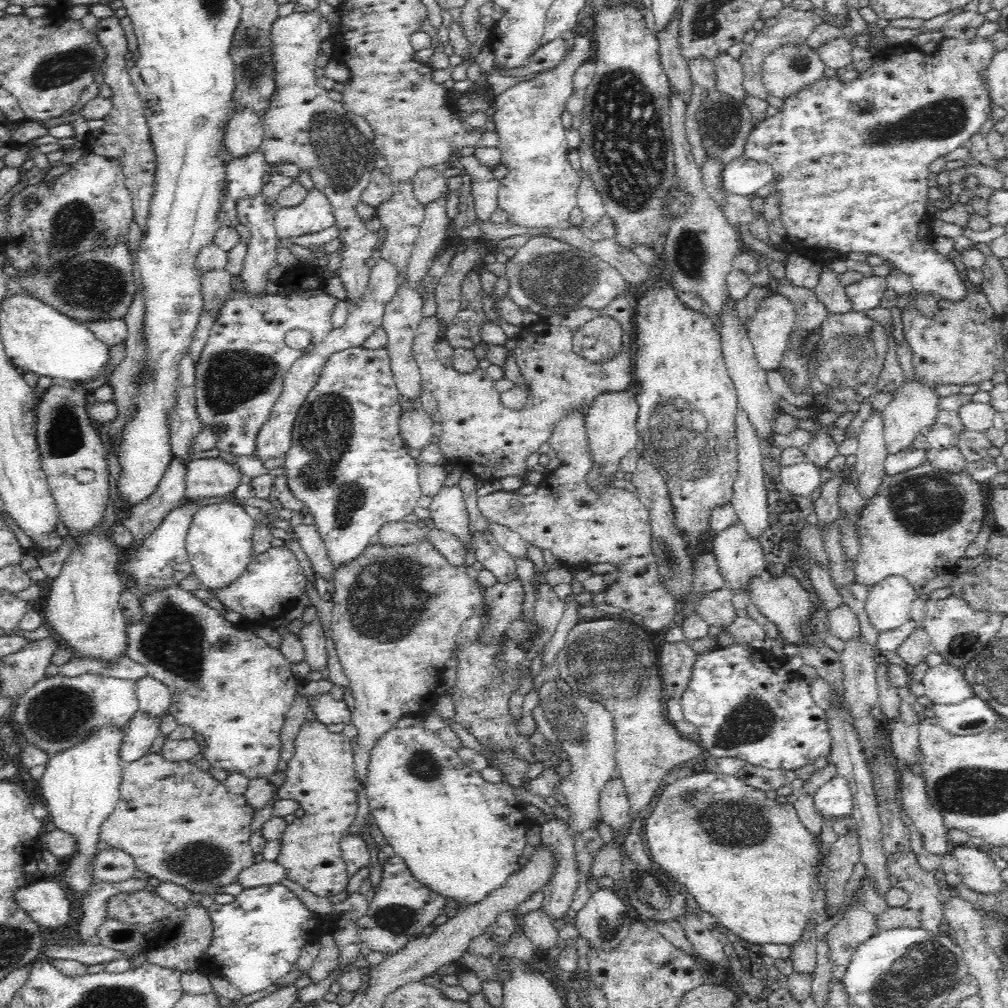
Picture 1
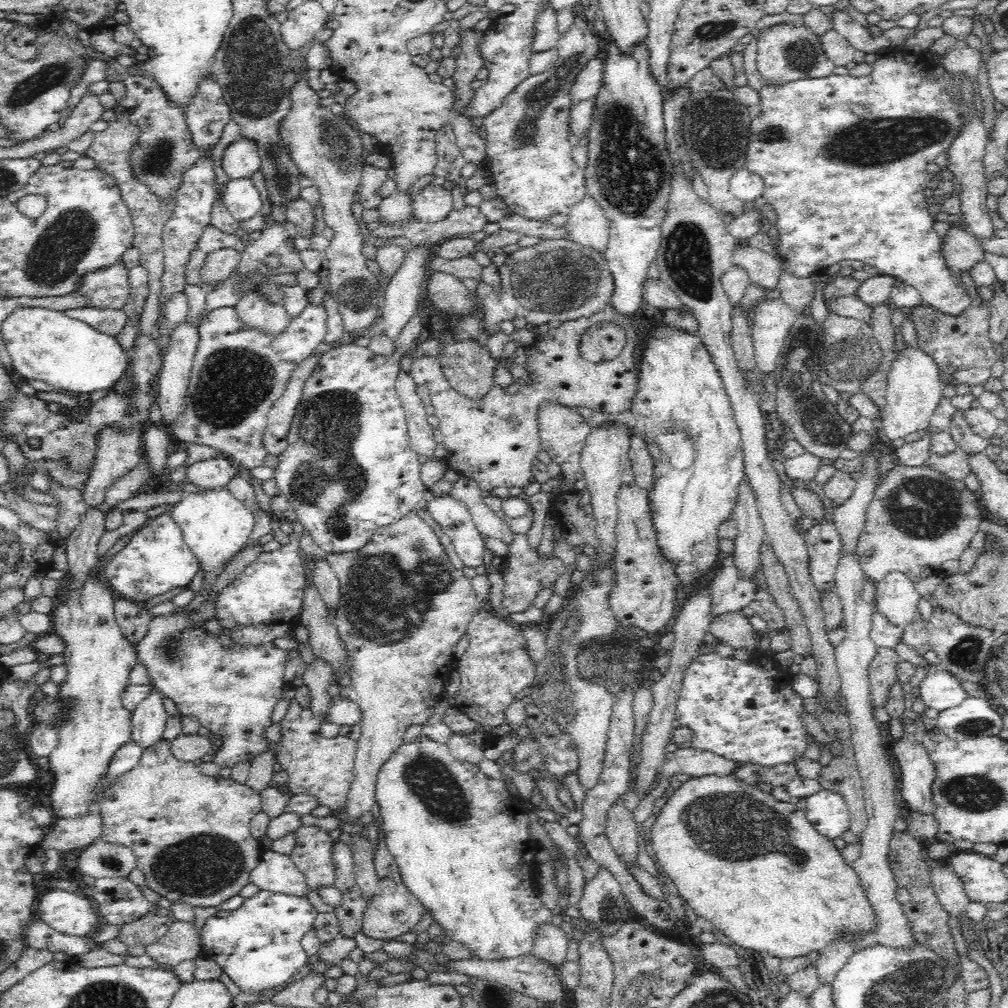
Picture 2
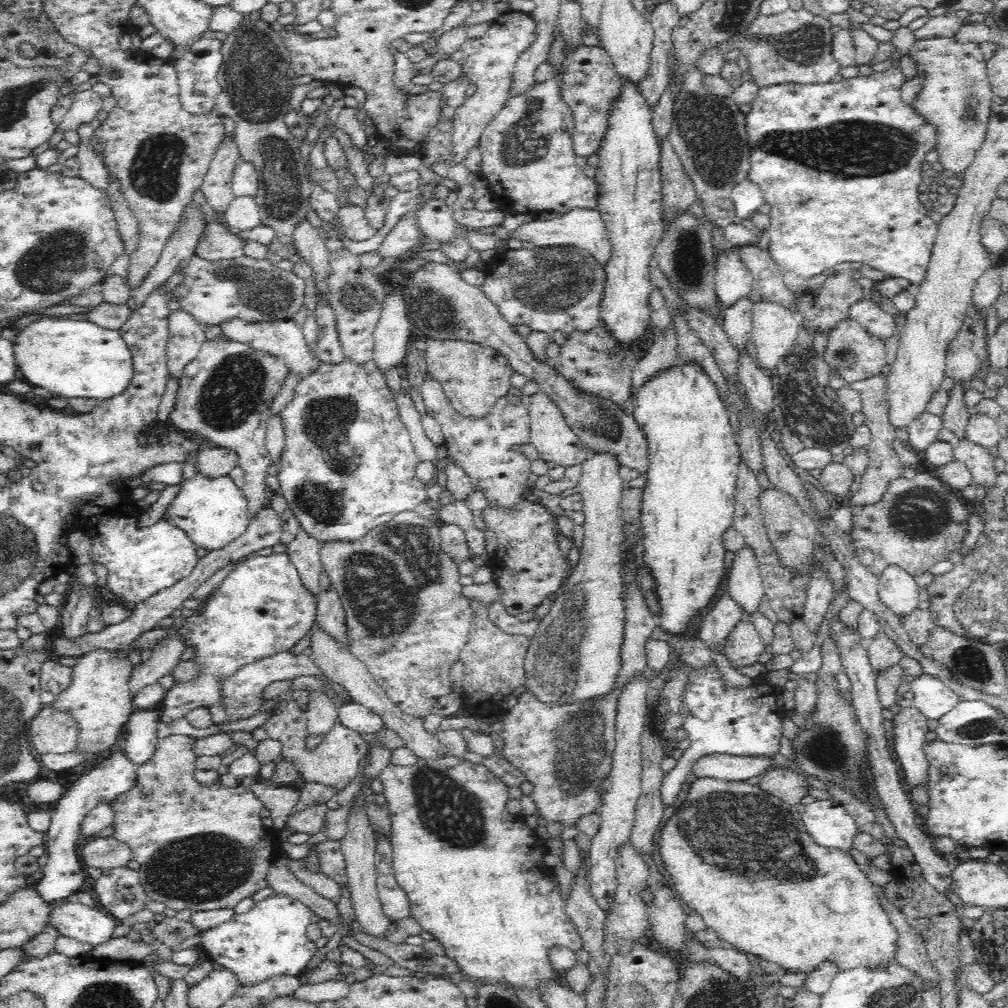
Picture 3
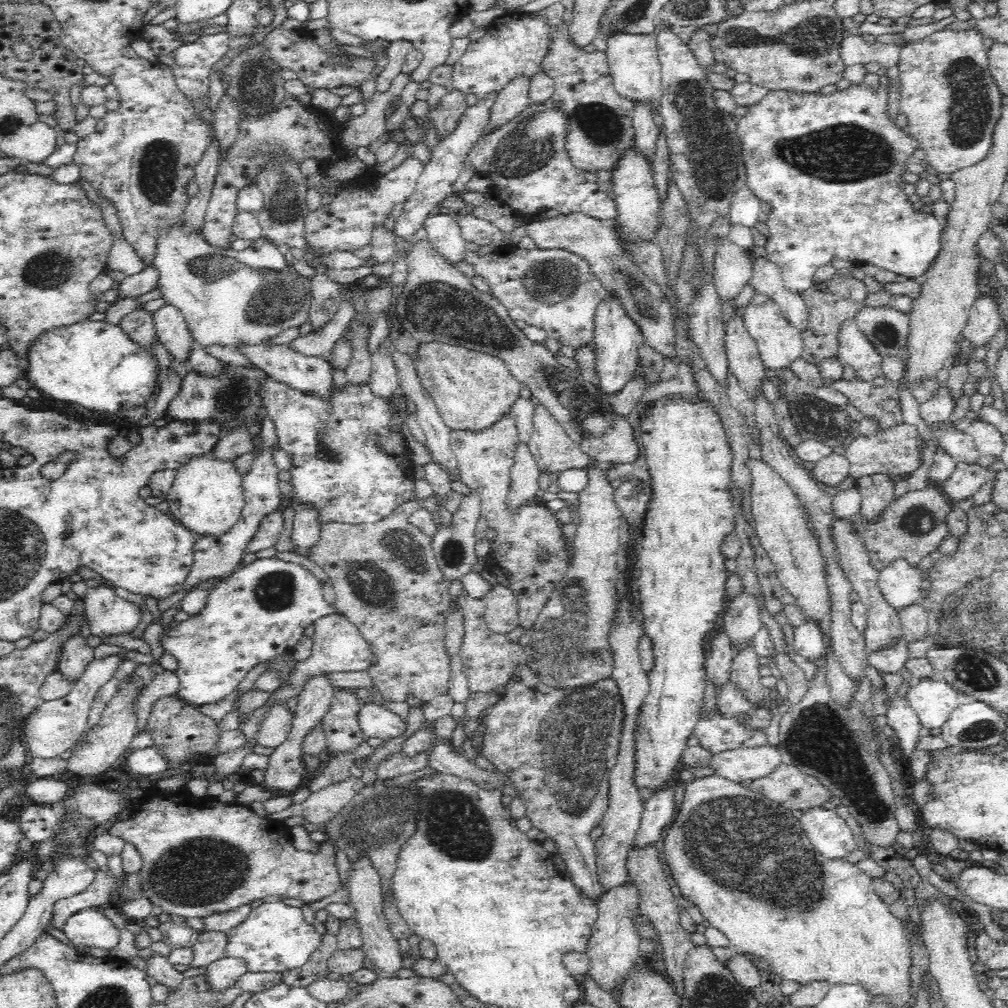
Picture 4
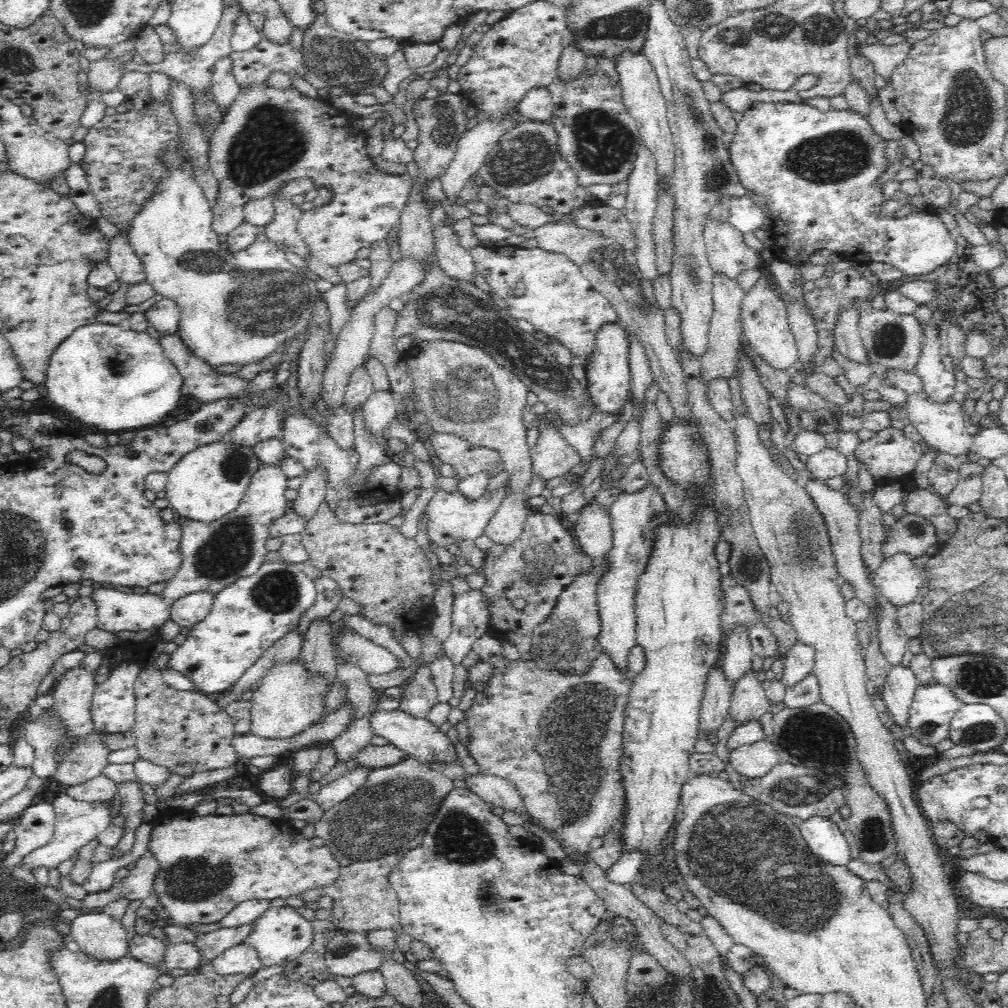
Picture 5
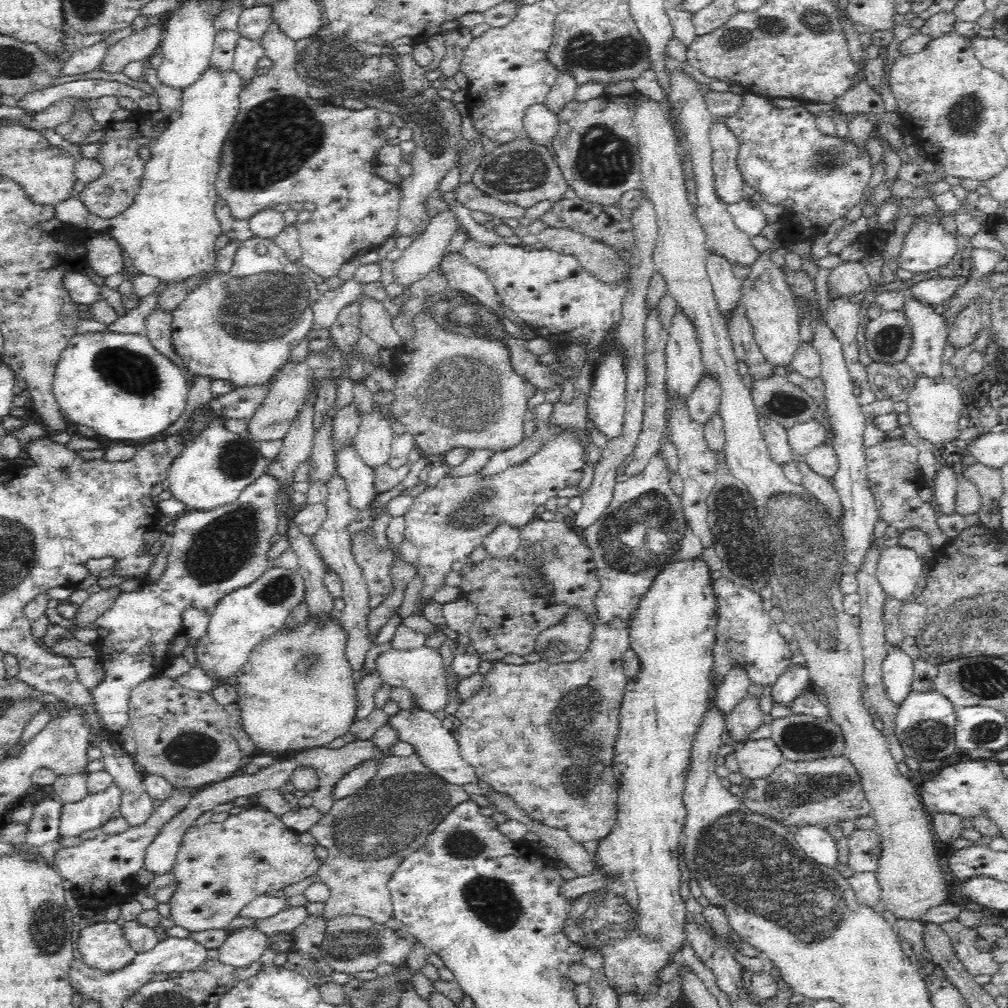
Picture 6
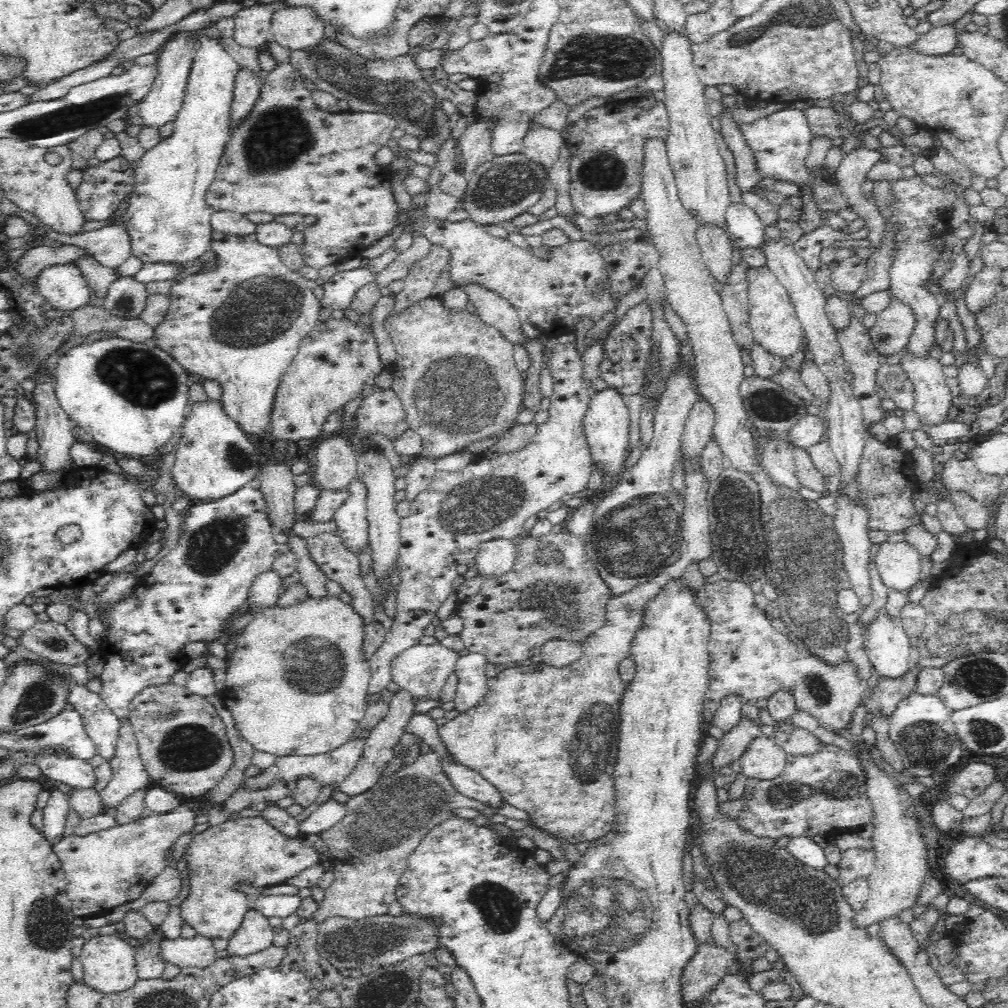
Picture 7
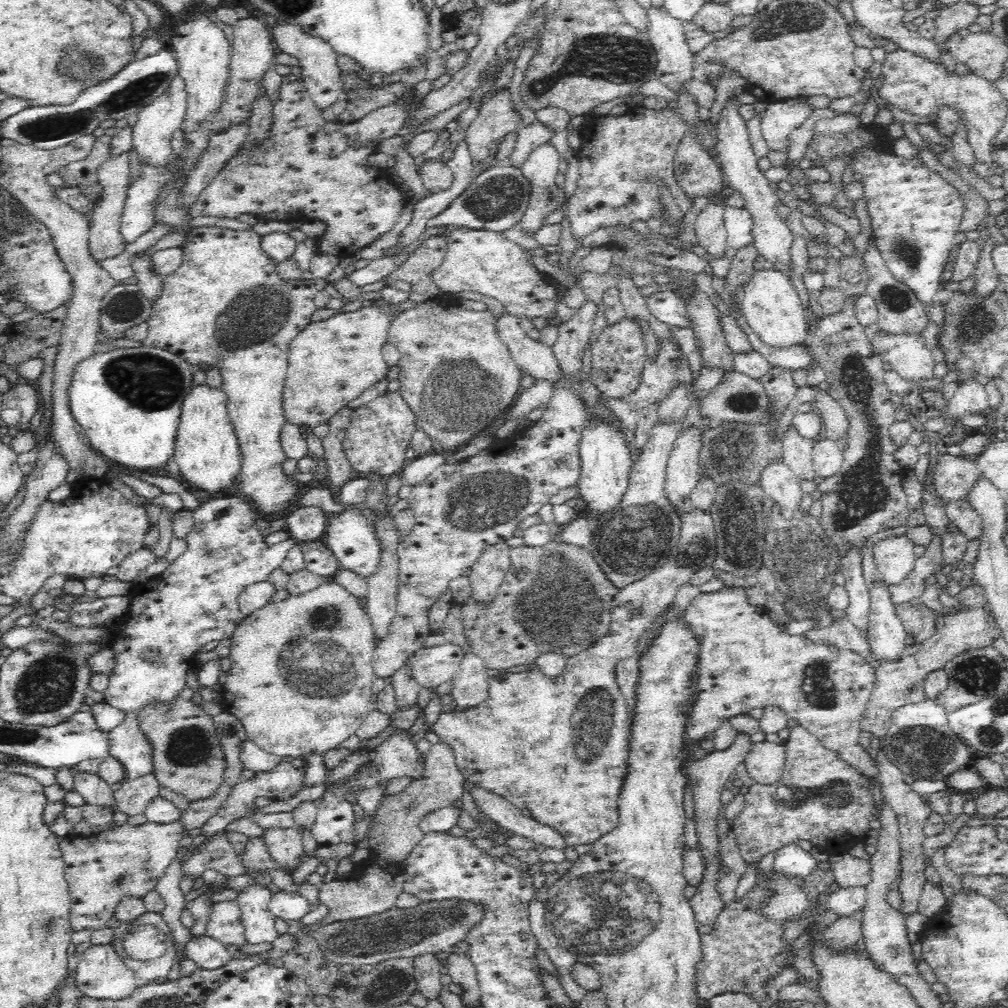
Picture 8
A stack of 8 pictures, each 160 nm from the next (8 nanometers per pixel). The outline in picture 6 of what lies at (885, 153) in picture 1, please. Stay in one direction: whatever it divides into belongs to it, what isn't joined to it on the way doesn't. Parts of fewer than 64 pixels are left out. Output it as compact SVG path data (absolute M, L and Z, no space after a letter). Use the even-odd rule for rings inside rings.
M744 90L740 94L744 99L742 106L723 123L739 142L738 167L744 182L760 193L762 201L784 208L784 216L779 220L782 229L779 238L786 244L798 240L811 241L862 200L863 190L872 176L870 153L855 148L847 137L822 134L816 127L815 118L803 106L778 108L769 104L764 96ZM938 222L913 224L904 238L899 267L910 273L939 270L958 252L955 234L950 234Z

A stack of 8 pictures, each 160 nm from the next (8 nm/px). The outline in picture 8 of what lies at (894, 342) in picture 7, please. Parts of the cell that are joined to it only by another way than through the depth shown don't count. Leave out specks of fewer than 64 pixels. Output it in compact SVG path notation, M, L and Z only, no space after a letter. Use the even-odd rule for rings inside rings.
M872 238L868 240L868 247L863 256L863 262L867 268L869 282L866 285L865 294L870 295L877 304L879 312L876 326L886 333L920 333L928 324L925 306L918 296L904 283L898 281L886 267L880 251L872 245Z

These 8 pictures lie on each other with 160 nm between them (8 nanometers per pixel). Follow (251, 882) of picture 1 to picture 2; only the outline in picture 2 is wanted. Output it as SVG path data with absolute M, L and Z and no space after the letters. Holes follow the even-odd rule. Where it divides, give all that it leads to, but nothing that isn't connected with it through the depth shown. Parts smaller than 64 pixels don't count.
M264 851L262 860L250 874L252 883L260 890L299 896L306 898L312 890L308 887L306 877L298 870L290 855Z

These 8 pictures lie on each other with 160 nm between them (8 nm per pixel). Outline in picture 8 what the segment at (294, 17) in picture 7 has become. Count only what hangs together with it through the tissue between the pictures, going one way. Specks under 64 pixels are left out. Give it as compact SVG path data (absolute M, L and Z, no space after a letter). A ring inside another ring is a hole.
M276 21L270 30L273 34L274 44L276 44L275 48L298 59L297 64L302 68L304 88L316 106L324 110L344 97L344 81L342 81L341 71L336 65L337 54L327 42L304 34L301 28L295 24Z

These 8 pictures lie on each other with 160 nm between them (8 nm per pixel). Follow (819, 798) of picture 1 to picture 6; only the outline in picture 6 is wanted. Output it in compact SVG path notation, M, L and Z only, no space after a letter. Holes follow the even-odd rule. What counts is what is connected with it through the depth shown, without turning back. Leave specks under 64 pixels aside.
M805 827L798 829L794 839L808 858L823 866L835 868L837 859L836 840L821 827Z

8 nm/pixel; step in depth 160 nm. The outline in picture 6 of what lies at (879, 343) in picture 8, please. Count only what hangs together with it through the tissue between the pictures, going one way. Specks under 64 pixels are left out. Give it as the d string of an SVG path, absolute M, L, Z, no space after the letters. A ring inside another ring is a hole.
M917 374L914 388L907 400L907 406L910 426L922 439L930 441L936 446L954 444L960 434L958 421L961 418L961 408L964 404L959 387L952 385L948 377L943 374L931 377Z

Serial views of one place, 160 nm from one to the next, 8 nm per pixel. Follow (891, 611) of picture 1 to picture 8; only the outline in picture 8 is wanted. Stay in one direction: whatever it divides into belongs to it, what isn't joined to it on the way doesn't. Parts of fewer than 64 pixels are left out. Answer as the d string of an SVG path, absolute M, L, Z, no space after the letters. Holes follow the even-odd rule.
M888 534L886 538L876 542L873 556L877 566L877 574L888 584L898 584L912 570L915 560L915 544L906 534L897 536Z

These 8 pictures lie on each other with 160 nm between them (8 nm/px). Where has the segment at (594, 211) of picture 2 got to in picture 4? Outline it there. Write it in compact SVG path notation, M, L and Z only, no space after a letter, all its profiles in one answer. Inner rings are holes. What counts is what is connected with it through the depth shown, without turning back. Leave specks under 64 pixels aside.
M579 213L560 215L556 218L534 220L524 226L524 233L534 240L542 250L559 249L572 252L590 266L590 273L604 287L606 295L617 300L623 314L638 327L644 336L644 346L656 350L664 360L679 361L676 351L676 339L673 322L672 304L666 299L661 286L655 284L631 259L629 253L614 237L614 231L602 221L589 218Z

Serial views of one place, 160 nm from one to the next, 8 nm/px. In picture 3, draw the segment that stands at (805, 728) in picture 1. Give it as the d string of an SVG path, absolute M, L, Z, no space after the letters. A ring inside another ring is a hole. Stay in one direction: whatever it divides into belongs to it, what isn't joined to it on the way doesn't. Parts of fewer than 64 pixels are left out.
M712 664L706 670L691 670L691 684L685 693L685 722L690 749L678 760L676 767L663 776L660 783L660 800L663 810L676 804L680 786L686 782L686 774L693 771L700 758L709 755L774 756L780 754L783 708L777 704L782 690L776 689L763 677L754 680L750 689L727 690L718 667Z

